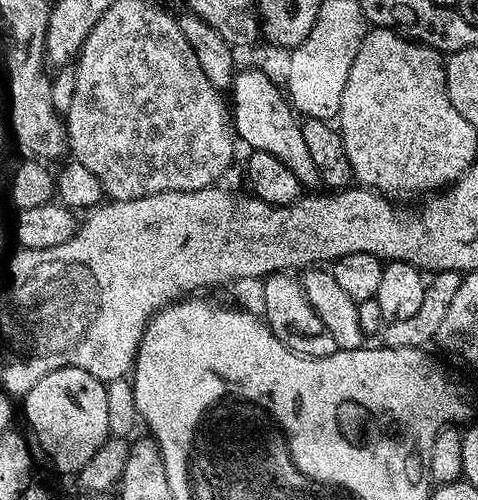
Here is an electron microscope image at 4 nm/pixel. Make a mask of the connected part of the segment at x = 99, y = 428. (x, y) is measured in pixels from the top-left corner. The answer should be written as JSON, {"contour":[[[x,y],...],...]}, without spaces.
{"contour":[[[67,366],[58,368],[38,382],[22,400],[22,414],[28,417],[28,426],[32,429],[31,437],[36,437],[35,445],[48,453],[48,458],[60,470],[80,471],[100,449],[104,447],[114,430],[112,420],[112,403],[110,401],[109,387],[99,382],[90,372],[82,368]]]}

